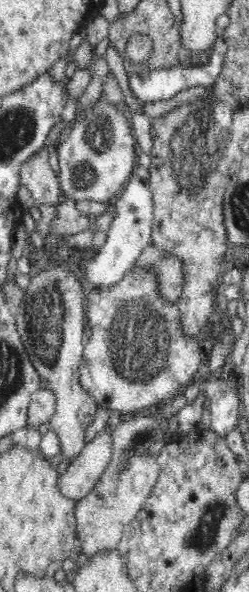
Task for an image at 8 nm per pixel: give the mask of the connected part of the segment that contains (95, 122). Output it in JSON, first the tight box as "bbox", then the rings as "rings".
{"bbox":[56,101,139,203],"rings":[[[105,101],[86,111],[85,117],[72,127],[69,137],[57,146],[56,153],[59,161],[59,173],[56,176],[63,195],[69,200],[88,199],[105,203],[123,189],[137,165],[139,147],[121,106]]]}

